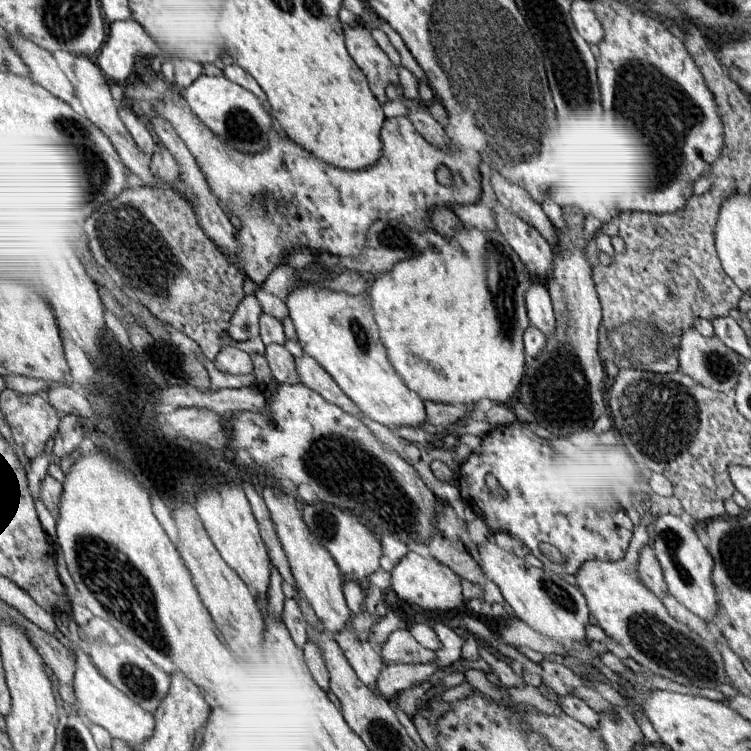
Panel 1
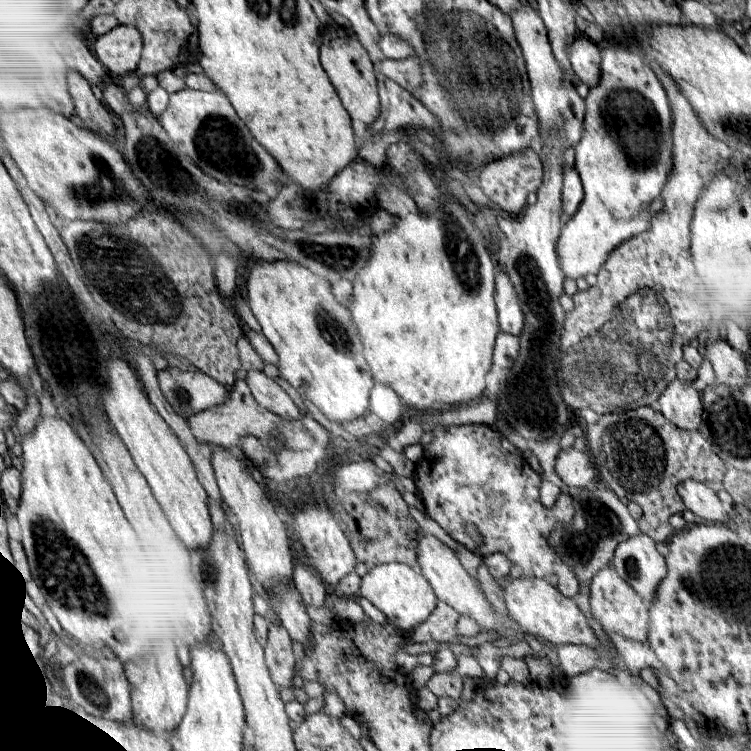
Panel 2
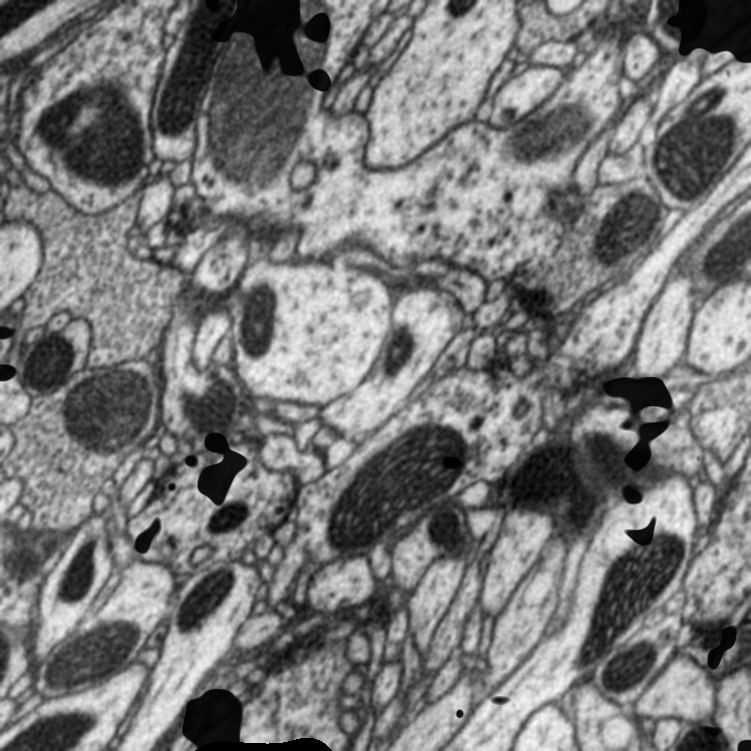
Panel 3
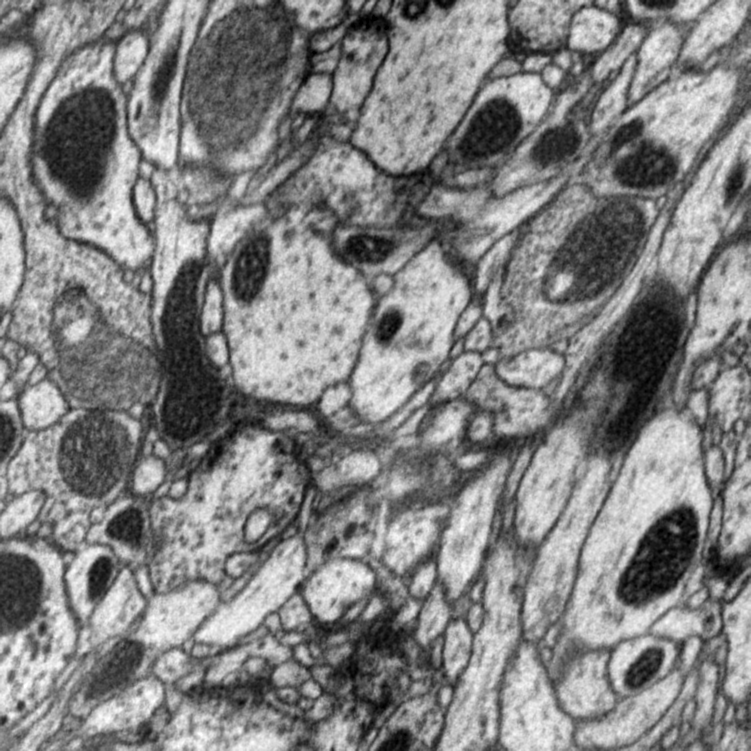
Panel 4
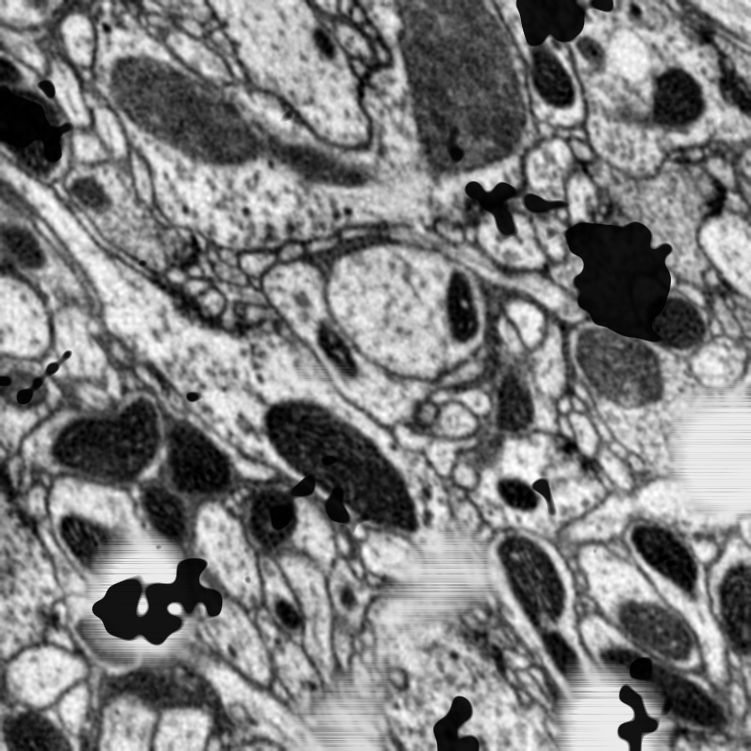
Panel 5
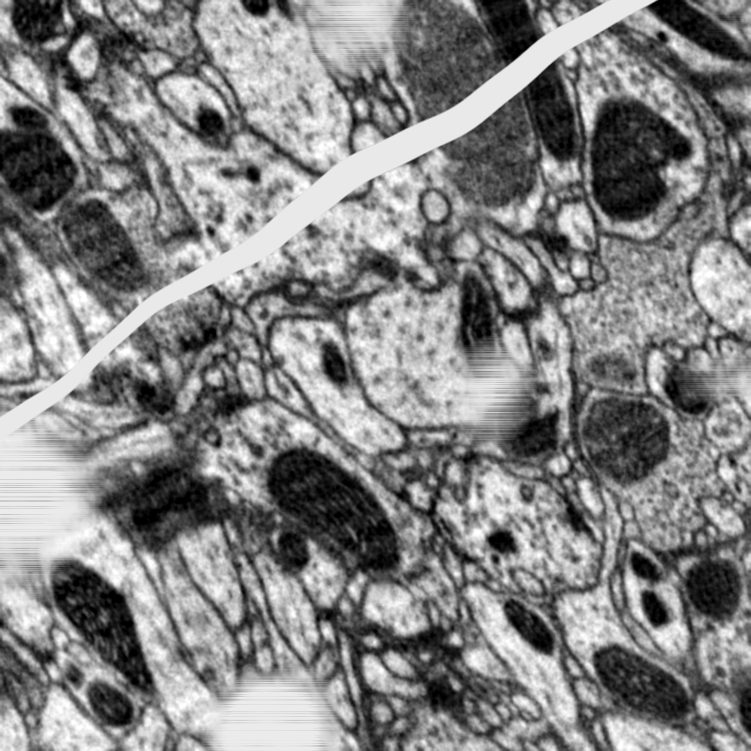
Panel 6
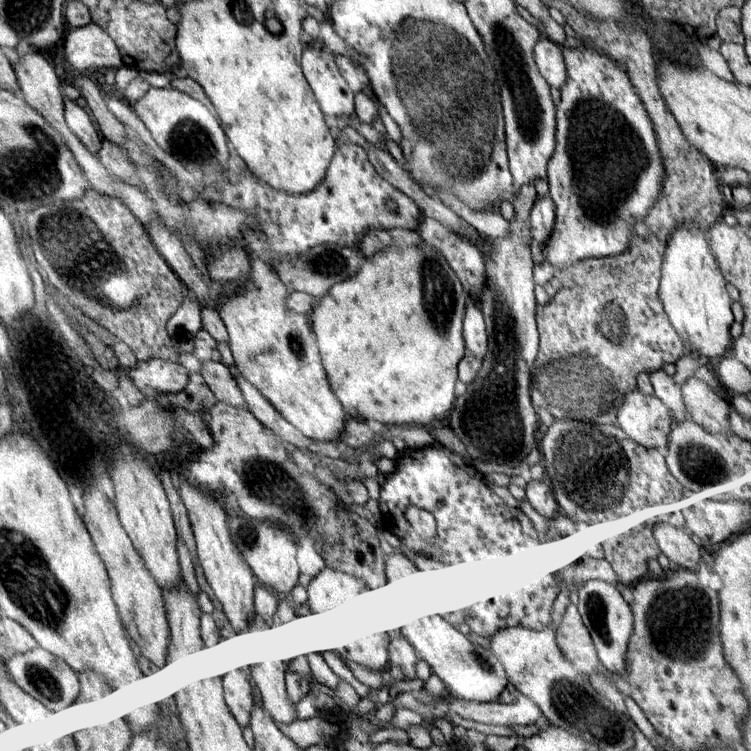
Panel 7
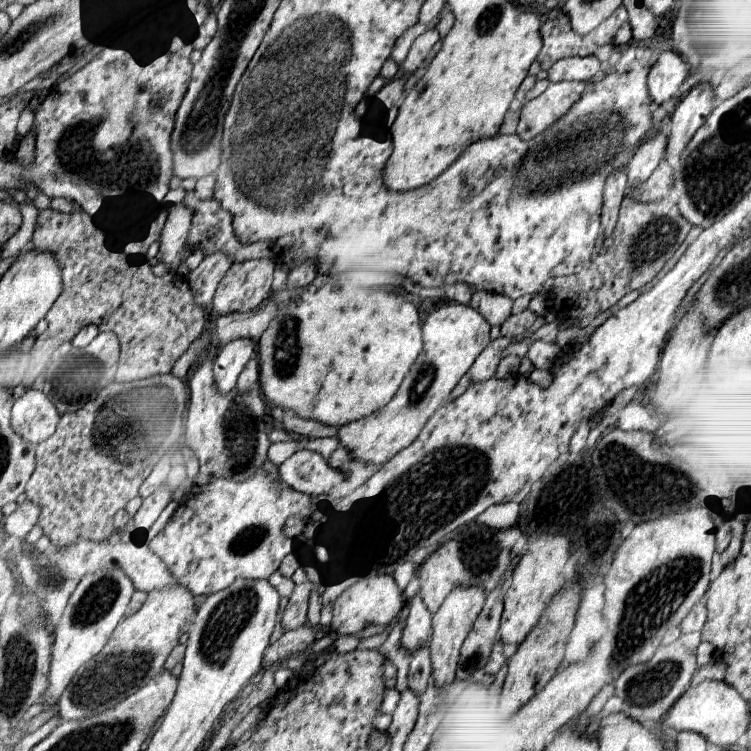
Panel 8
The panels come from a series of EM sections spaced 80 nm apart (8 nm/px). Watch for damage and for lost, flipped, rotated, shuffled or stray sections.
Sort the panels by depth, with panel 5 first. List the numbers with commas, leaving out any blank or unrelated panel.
5, 8, 3, 6, 1, 7, 4, 2

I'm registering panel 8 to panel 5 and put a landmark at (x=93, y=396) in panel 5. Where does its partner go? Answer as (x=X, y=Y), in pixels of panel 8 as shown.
(x=664, y=436)

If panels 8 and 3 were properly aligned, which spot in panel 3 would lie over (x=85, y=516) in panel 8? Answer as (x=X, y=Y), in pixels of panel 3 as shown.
(x=62, y=497)

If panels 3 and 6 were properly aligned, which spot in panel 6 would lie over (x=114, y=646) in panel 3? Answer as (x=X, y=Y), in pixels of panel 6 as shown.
(x=620, y=675)

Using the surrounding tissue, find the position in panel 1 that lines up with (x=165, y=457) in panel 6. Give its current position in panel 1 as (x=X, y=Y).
(x=192, y=439)

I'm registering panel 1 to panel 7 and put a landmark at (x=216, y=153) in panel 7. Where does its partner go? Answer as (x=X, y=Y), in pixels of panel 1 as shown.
(x=265, y=138)

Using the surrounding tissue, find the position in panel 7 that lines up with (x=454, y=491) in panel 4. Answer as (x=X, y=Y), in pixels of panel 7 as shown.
(x=230, y=503)

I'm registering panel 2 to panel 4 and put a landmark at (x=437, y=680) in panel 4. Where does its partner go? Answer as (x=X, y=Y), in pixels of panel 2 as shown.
(x=300, y=692)

